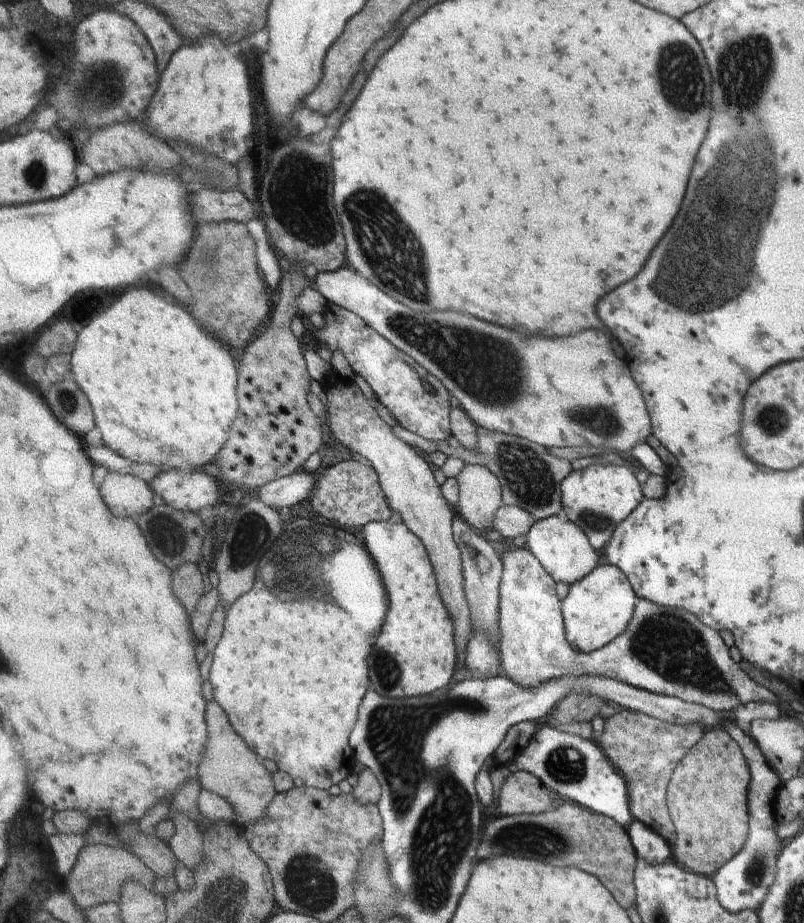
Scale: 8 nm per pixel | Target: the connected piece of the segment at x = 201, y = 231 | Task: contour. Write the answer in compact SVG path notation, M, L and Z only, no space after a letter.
M227 221L199 225L189 252L189 264L177 268L193 293L193 300L186 305L188 310L199 325L208 328L237 357L253 341L263 320L273 312L273 296L267 292L264 277L259 274L257 252L254 236L245 223Z

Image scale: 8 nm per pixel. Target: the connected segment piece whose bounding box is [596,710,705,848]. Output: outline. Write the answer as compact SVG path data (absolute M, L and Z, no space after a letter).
M625 710L605 720L605 729L596 741L618 772L626 778L630 788L630 809L635 818L663 836L672 848L676 843L677 831L668 806L667 786L675 768L702 738L704 730L697 723L678 725L661 721L646 712Z

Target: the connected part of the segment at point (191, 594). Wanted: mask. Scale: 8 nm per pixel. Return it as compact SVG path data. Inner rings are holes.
M185 564L174 573L175 591L179 600L186 606L188 613L193 614L197 602L203 596L203 574L197 565Z

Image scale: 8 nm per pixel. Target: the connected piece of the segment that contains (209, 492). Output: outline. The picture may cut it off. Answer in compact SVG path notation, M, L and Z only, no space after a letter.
M191 469L163 471L149 484L167 505L180 511L199 512L207 506L215 506L219 500L216 480Z

